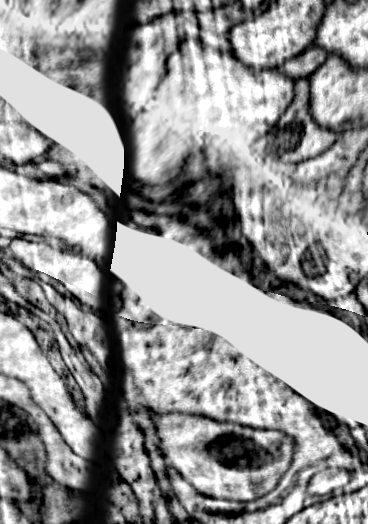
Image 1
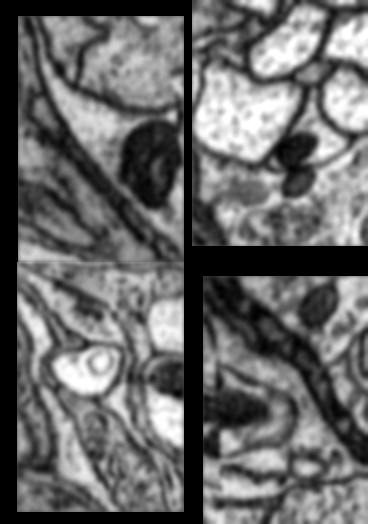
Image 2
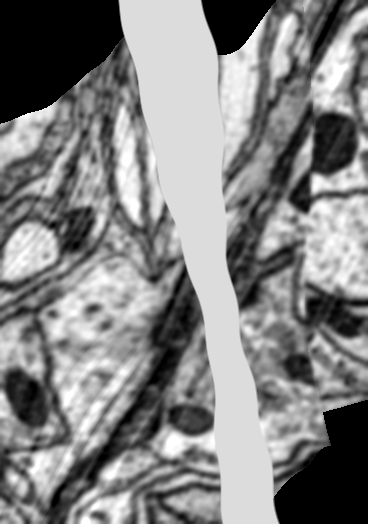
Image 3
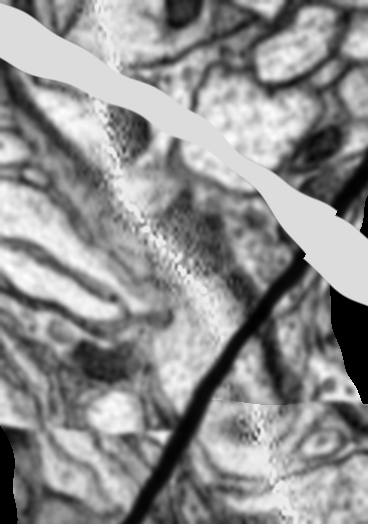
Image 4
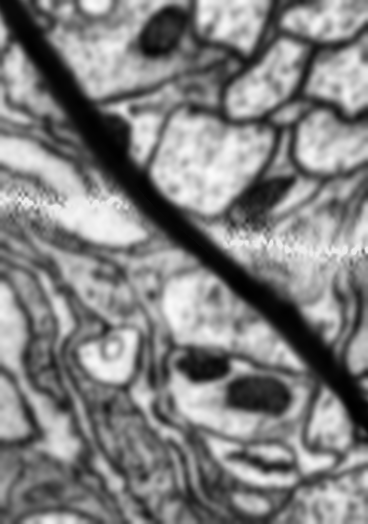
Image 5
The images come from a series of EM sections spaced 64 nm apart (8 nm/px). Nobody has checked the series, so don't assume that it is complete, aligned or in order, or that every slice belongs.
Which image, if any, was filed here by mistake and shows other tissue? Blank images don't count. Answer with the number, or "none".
none

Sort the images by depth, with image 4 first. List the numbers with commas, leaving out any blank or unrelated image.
4, 1, 3, 5, 2

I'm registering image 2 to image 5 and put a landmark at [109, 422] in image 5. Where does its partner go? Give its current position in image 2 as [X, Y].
[104, 435]

